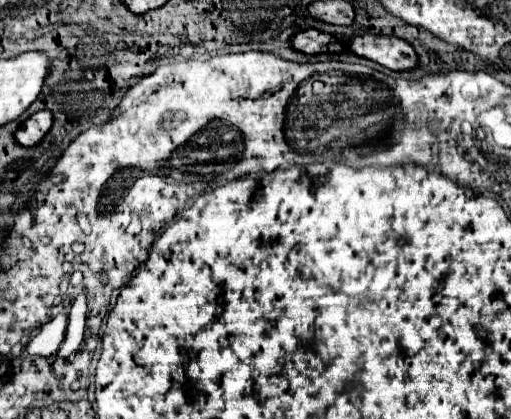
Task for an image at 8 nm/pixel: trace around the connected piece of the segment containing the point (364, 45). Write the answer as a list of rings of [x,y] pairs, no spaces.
[[[361,35],[345,39],[345,43],[359,57],[367,57],[391,71],[411,71],[419,65],[415,49],[405,39],[393,35]]]

